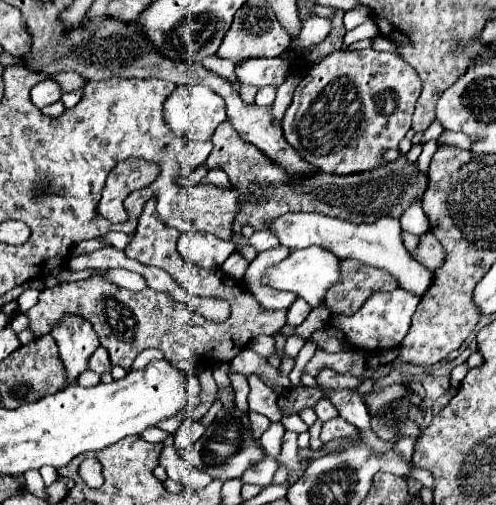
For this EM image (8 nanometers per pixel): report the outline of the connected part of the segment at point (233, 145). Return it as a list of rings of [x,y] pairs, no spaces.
[[[229,120],[221,122],[215,128],[213,134],[213,152],[205,160],[207,170],[221,168],[231,184],[239,190],[239,194],[249,196],[251,186],[259,184],[265,188],[265,198],[257,202],[245,202],[241,204],[241,210],[233,222],[233,232],[239,234],[243,226],[251,226],[255,230],[265,230],[267,222],[273,222],[281,214],[287,212],[321,212],[325,216],[343,218],[353,224],[361,222],[375,222],[383,216],[401,218],[403,210],[415,202],[415,198],[421,198],[429,186],[427,174],[423,174],[415,164],[407,162],[405,154],[399,154],[395,162],[387,162],[381,168],[359,172],[359,174],[347,174],[347,176],[335,176],[321,170],[315,170],[311,178],[303,178],[303,182],[293,182],[287,174],[287,170],[279,170],[279,166],[271,166],[263,154],[259,154],[257,146],[251,146],[249,142],[243,142],[237,130],[231,126]]]

